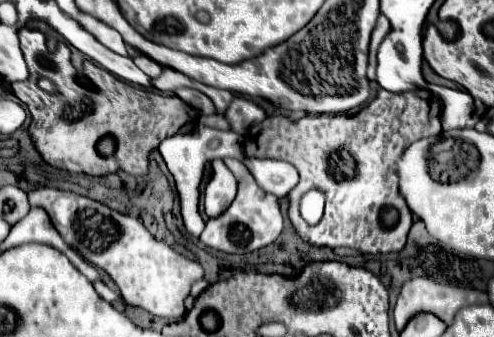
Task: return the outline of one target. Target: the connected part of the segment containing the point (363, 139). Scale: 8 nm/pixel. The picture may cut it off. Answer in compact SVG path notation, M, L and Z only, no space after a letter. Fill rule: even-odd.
M380 90L378 96L354 116L308 114L298 122L290 122L284 116L270 116L250 128L244 150L246 156L280 158L296 166L300 182L288 194L288 216L304 242L330 248L346 246L362 254L388 254L404 248L412 226L412 212L394 186L396 160L414 140L440 132L440 118L432 116L430 92L392 94ZM346 152L356 162L346 162ZM310 188L326 194L324 218L316 226L308 226L299 212L300 196Z

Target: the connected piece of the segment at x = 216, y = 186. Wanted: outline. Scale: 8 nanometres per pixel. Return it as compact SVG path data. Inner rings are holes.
M222 160L212 162L212 178L204 192L204 210L208 218L220 216L232 204L238 190L236 176L226 168Z

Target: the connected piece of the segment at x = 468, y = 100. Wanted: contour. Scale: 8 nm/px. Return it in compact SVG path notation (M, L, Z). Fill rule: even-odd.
M430 84L430 90L442 100L442 128L474 128L478 116L474 112L474 100L468 92L452 90L444 86Z

